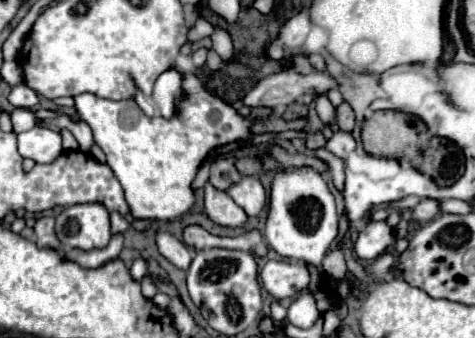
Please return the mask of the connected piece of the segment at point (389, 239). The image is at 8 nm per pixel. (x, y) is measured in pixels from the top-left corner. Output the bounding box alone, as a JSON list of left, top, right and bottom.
[356,221,394,261]

